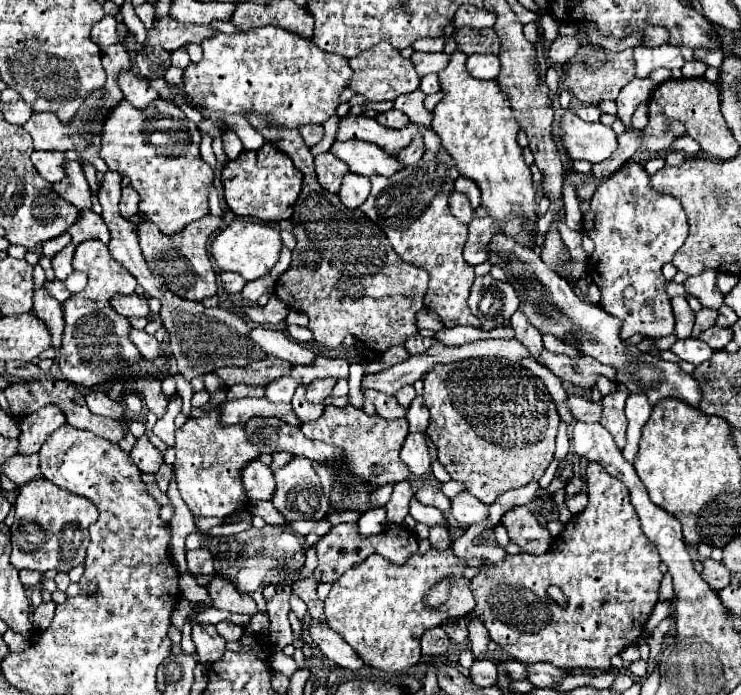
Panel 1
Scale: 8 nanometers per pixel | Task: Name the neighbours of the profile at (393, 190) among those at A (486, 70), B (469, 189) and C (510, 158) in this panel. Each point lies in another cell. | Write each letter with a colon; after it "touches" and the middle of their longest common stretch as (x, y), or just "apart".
A: apart
B: touches (454, 184)
C: touches (452, 158)

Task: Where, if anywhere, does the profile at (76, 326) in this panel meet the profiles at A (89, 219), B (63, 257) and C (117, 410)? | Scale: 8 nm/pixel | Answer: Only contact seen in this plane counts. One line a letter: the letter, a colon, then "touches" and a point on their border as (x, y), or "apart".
A: touches (93, 239)
B: touches (73, 257)
C: touches (93, 388)

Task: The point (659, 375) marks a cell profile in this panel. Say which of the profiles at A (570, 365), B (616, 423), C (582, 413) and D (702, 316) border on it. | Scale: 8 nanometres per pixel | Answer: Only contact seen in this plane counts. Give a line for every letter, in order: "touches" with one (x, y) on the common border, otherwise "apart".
A: touches (601, 362)
B: touches (625, 386)
C: apart
D: apart

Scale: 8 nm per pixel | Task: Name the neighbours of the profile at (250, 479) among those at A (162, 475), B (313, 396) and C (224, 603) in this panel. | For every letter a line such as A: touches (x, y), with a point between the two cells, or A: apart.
A: apart
B: apart
C: apart

